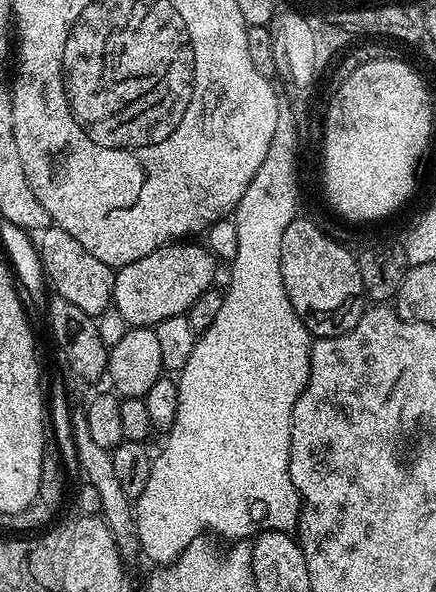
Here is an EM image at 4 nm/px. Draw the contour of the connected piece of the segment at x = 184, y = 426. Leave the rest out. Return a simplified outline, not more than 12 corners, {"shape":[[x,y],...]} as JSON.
{"shape":[[278,99],[220,313],[134,502],[142,554],[293,531],[312,335],[280,276],[298,126]]}

